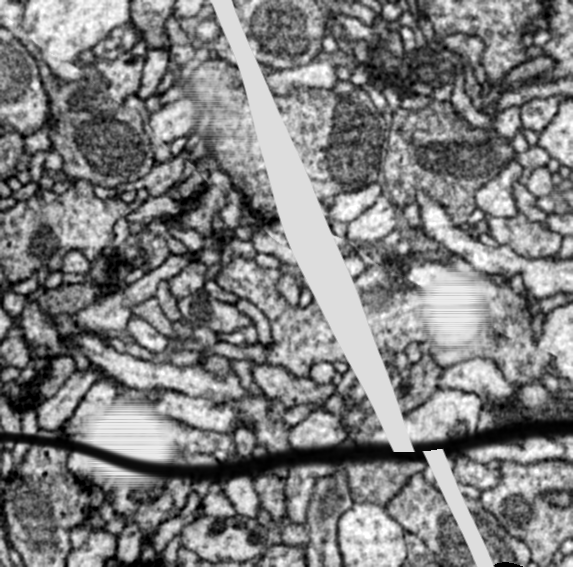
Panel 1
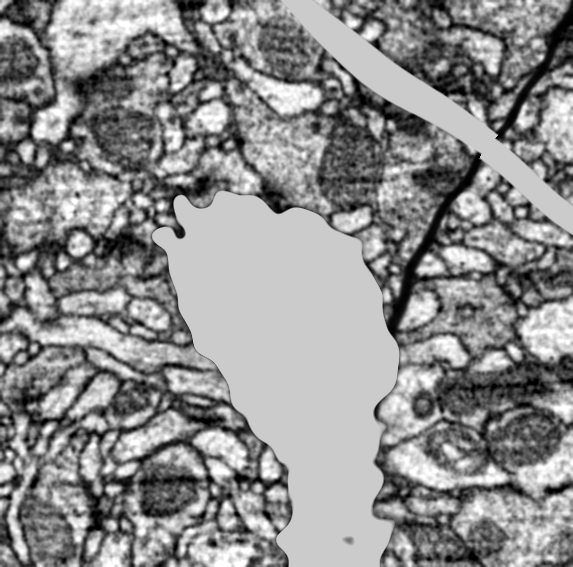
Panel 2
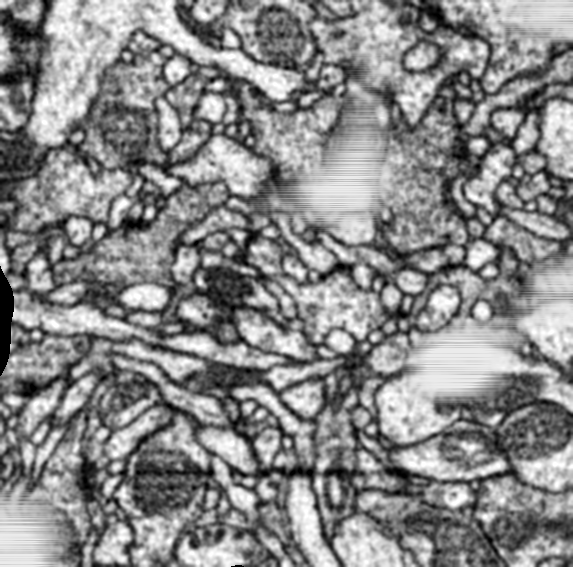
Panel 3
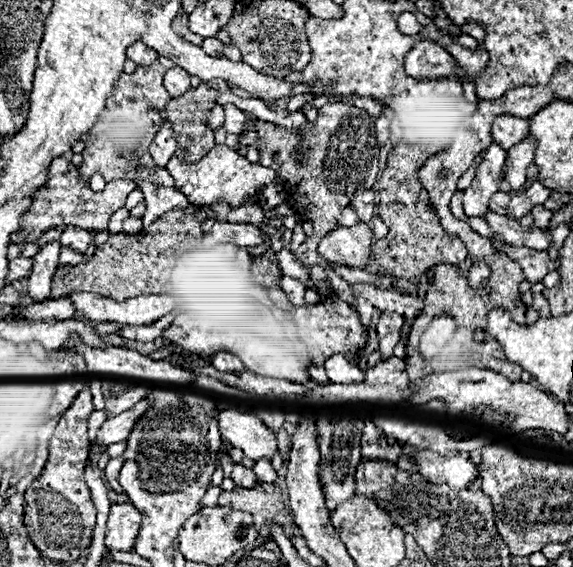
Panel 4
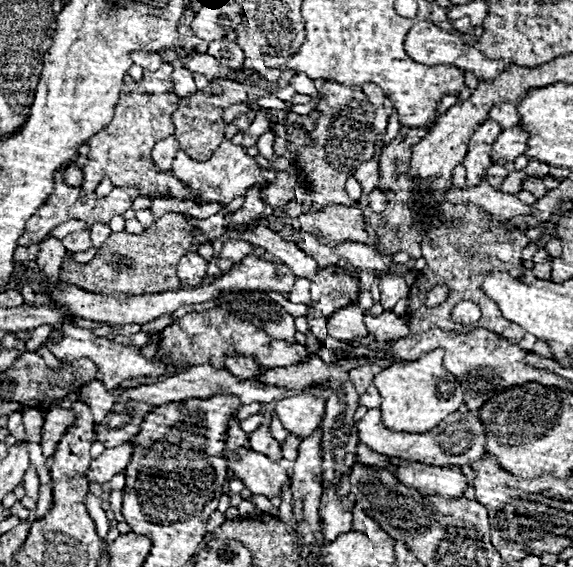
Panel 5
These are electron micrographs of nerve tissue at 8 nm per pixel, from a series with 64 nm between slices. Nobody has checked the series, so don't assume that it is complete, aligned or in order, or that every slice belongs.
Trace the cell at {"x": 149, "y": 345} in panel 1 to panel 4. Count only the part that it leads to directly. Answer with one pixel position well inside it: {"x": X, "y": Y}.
{"x": 146, "y": 309}

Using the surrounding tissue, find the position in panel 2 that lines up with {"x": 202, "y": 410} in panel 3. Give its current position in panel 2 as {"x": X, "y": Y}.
{"x": 206, "y": 418}

